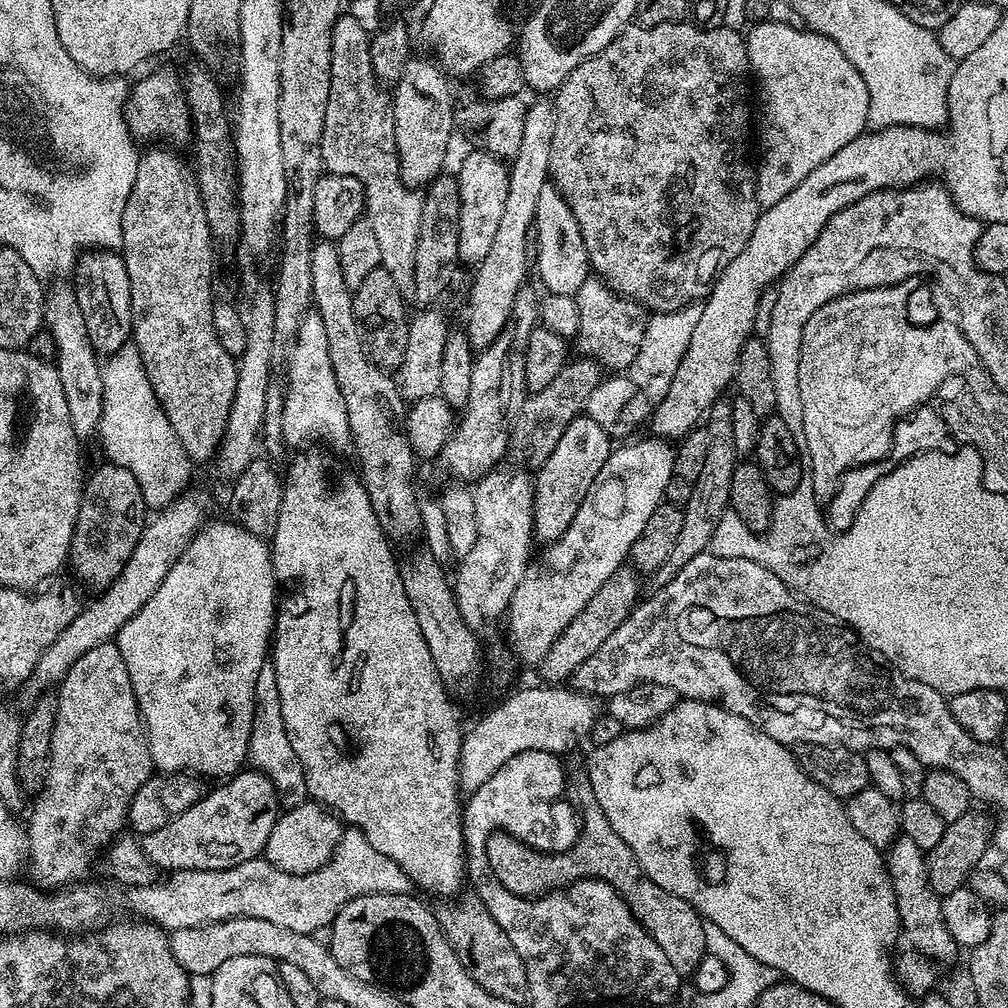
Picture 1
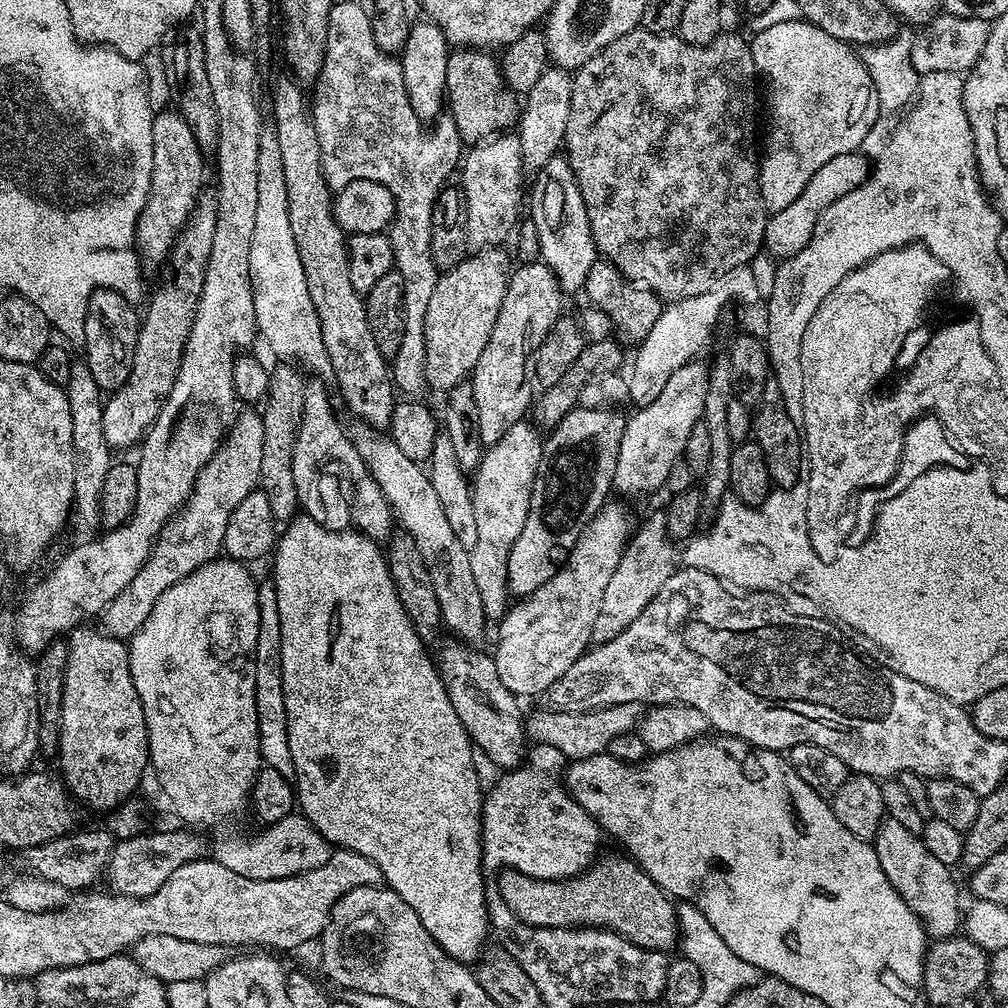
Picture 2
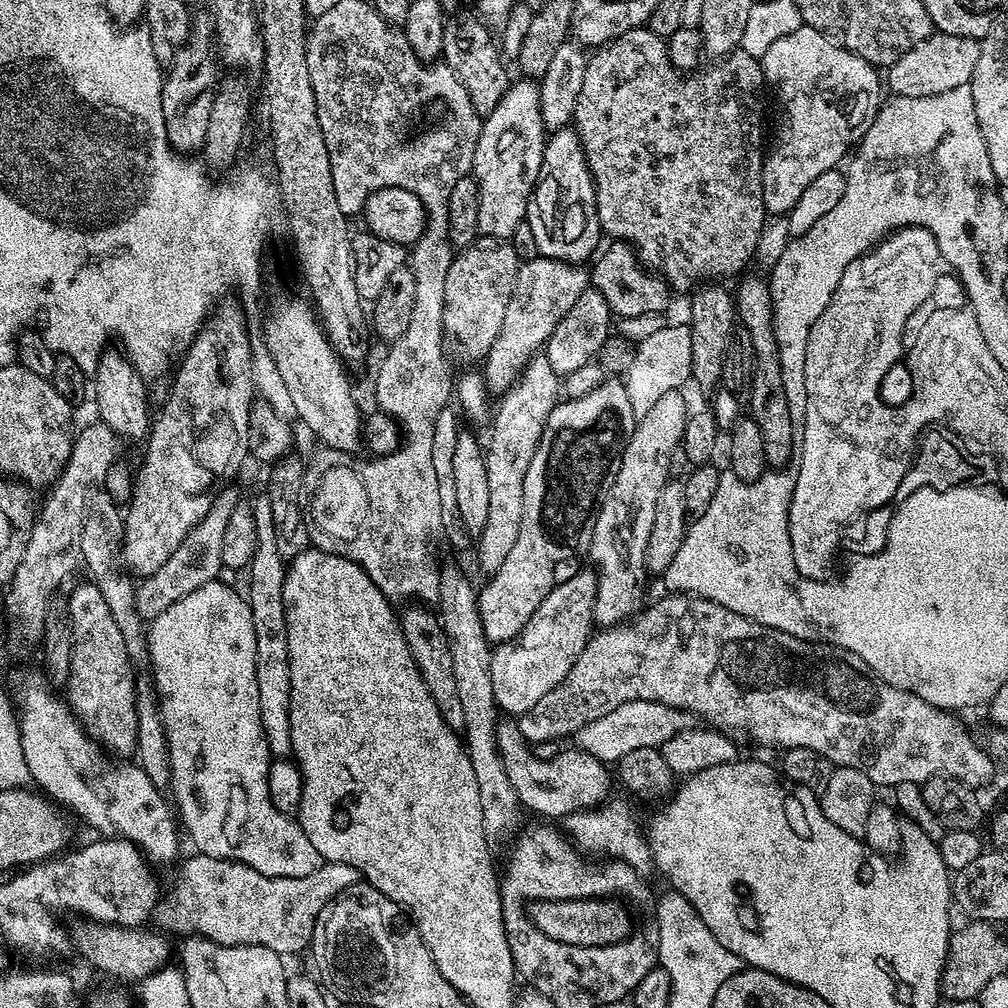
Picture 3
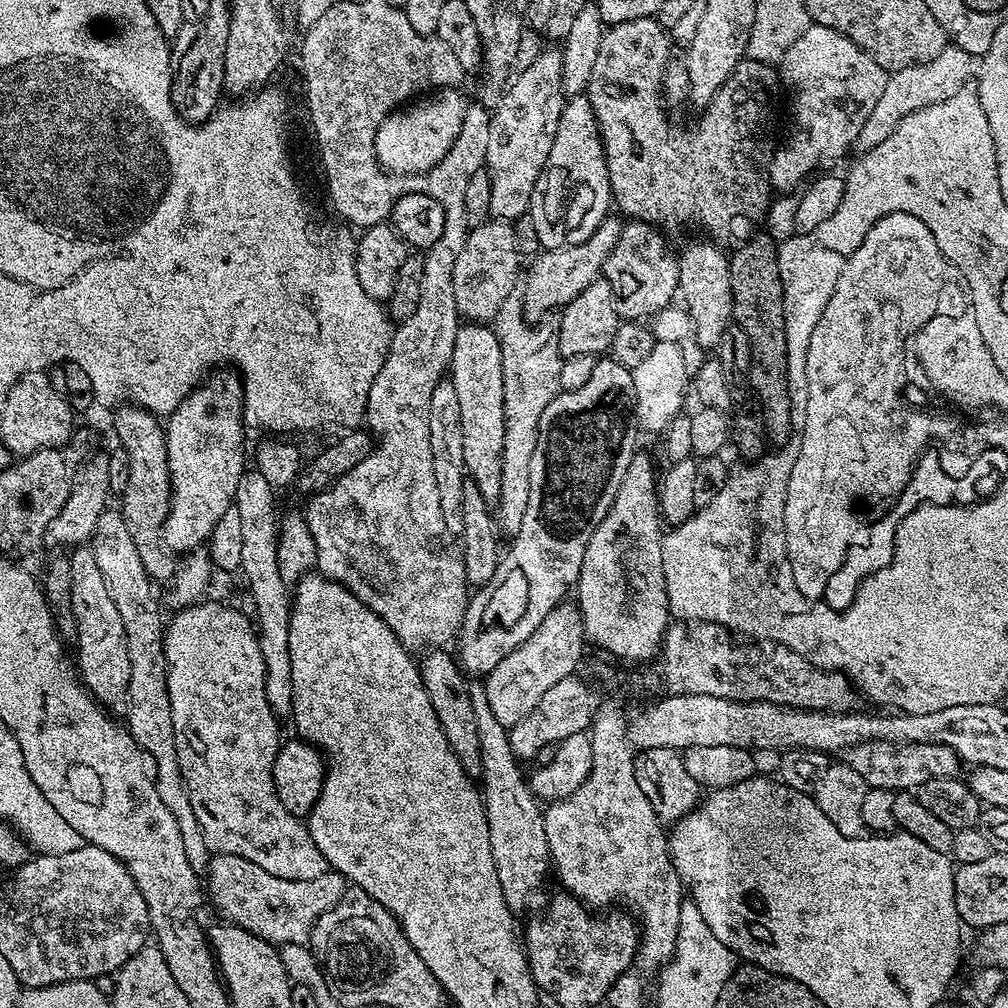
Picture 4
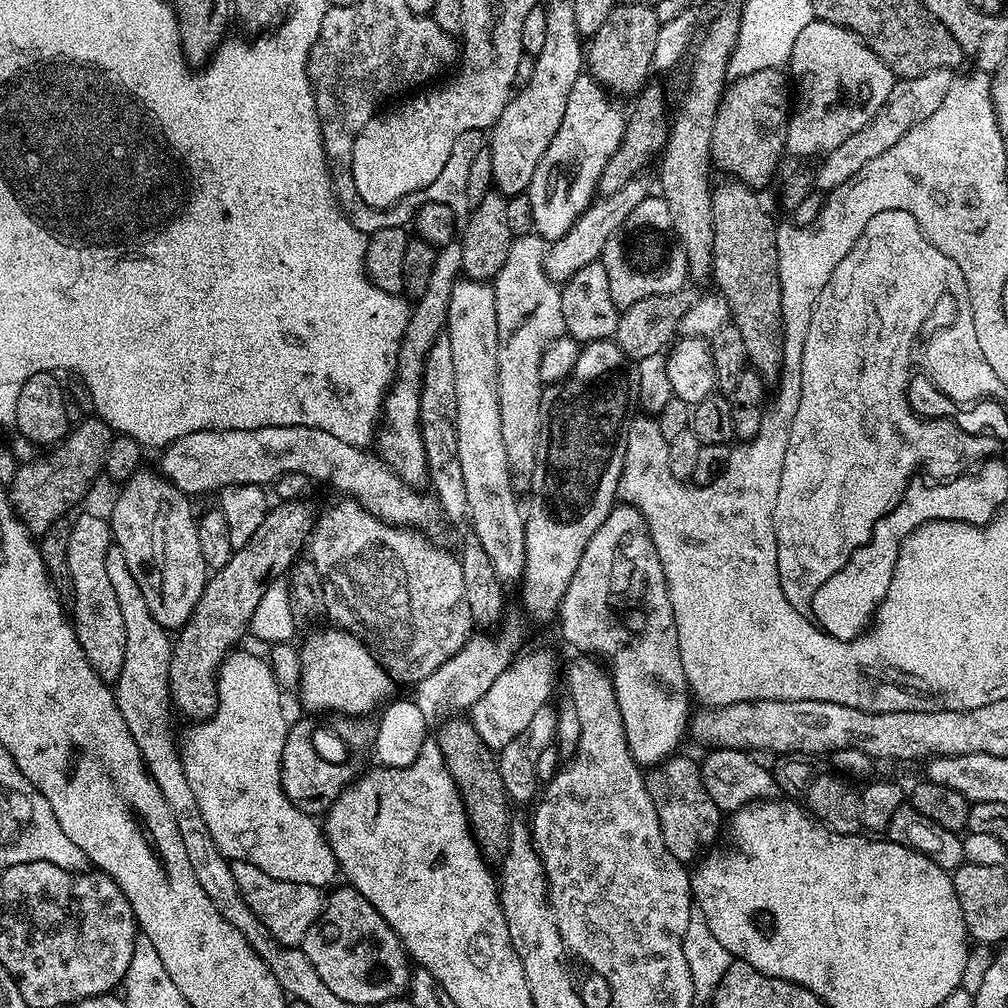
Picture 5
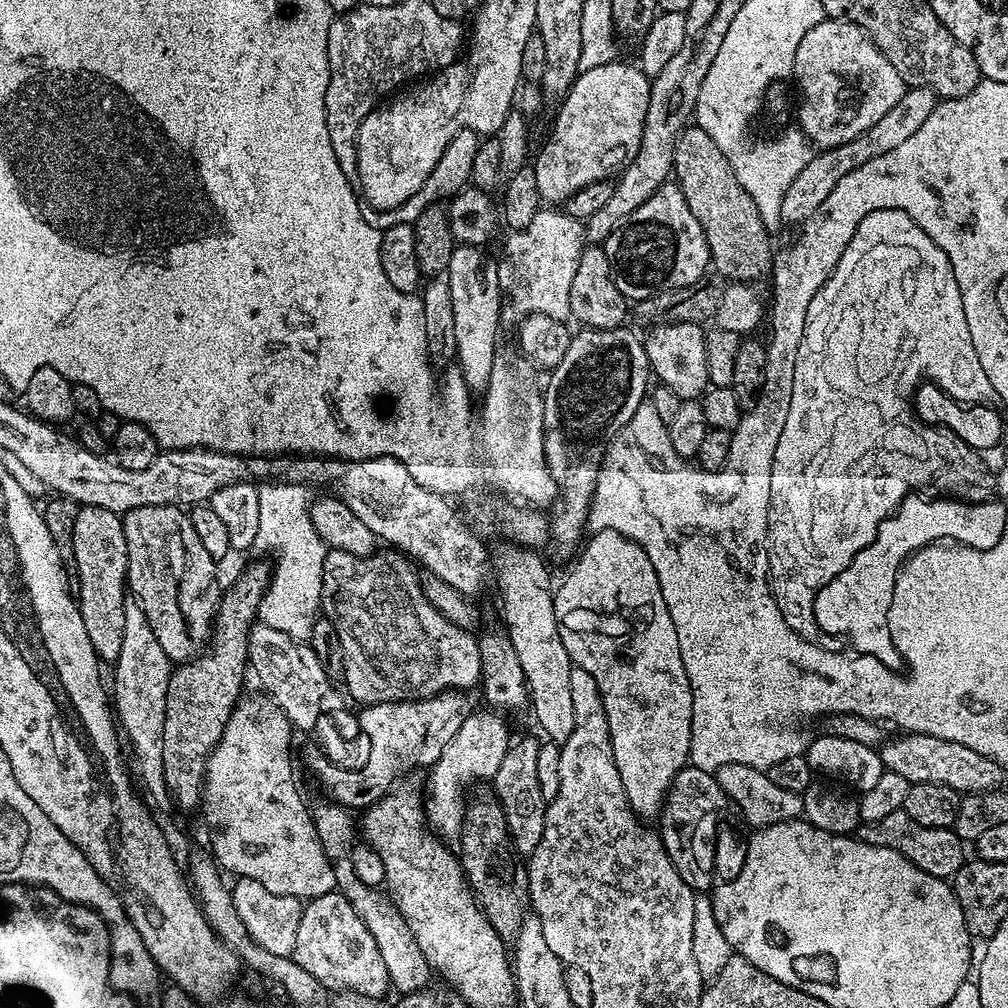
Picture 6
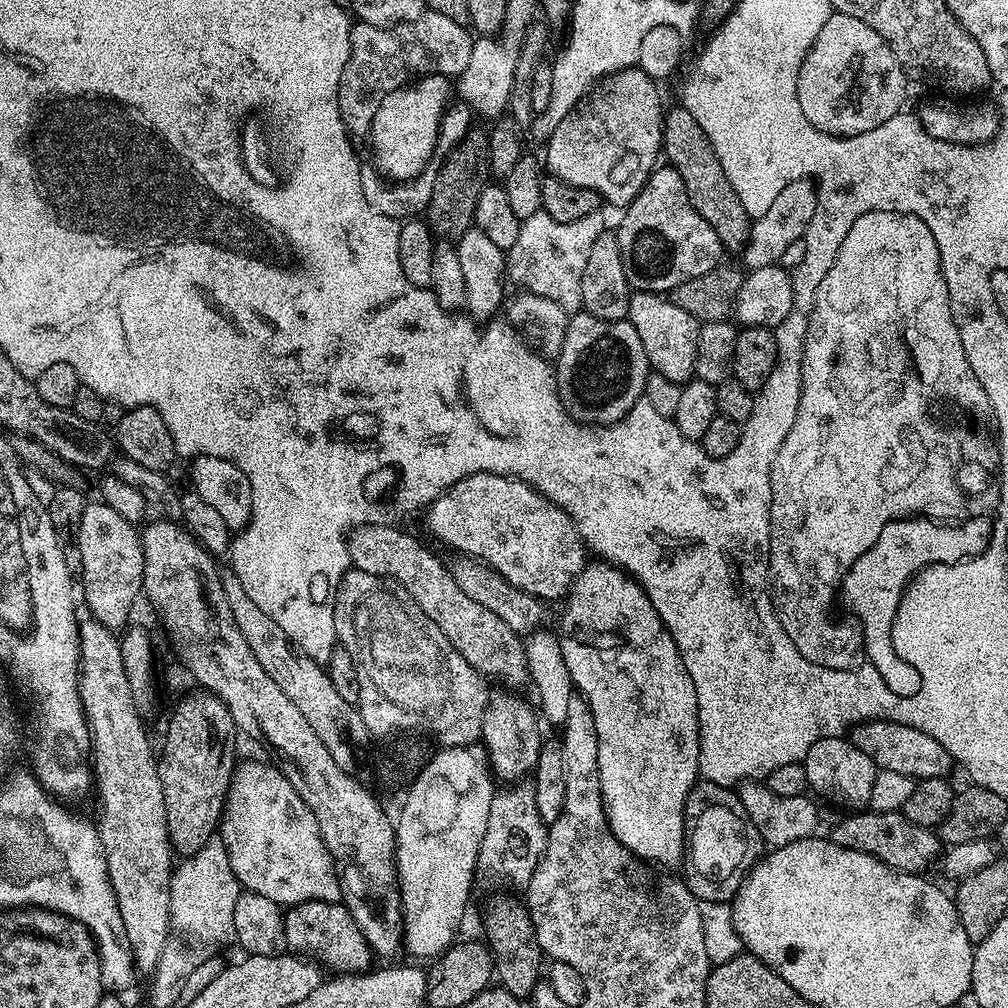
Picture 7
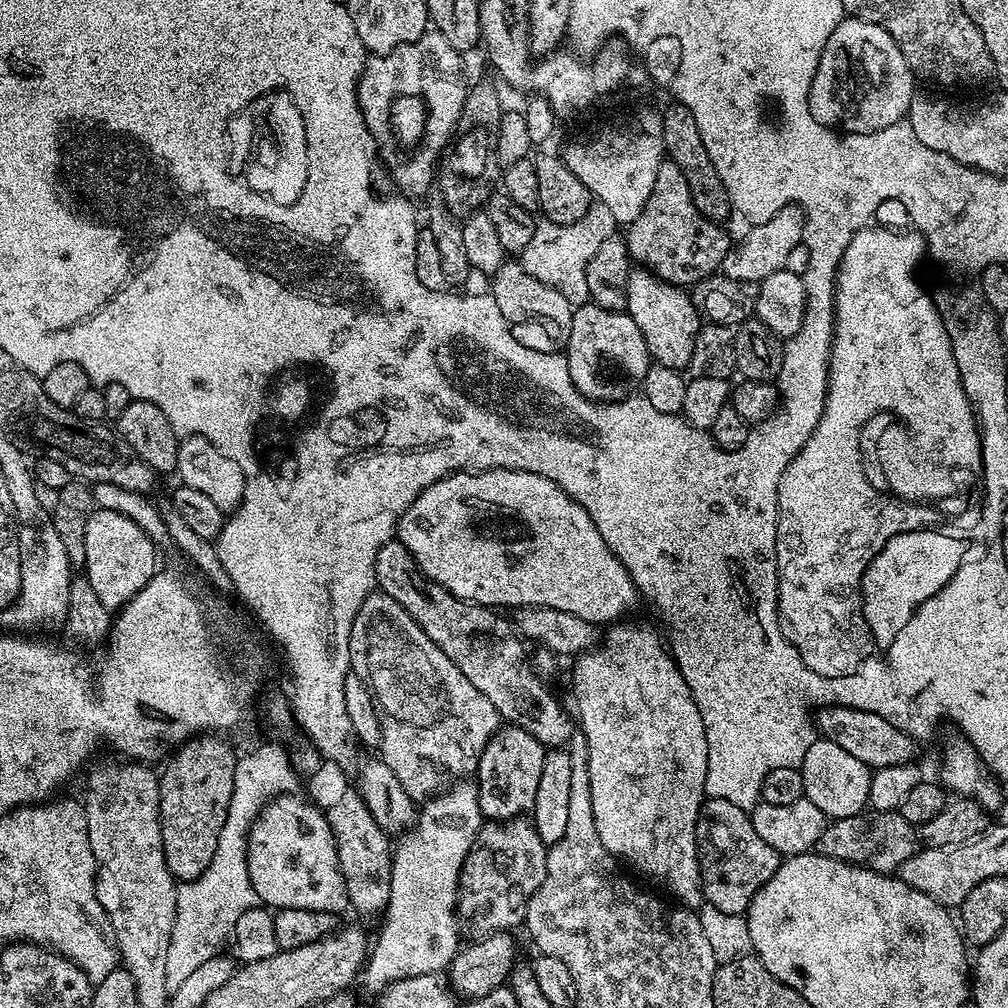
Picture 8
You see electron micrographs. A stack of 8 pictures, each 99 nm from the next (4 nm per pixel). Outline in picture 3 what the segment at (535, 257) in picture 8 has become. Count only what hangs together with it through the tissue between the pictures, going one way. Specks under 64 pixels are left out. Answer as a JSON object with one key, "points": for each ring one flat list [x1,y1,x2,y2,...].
{"points":[[536,354,527,366,520,369,519,376,508,391,499,397,500,405,497,408,495,405,490,420,492,437,488,444,486,440,486,451,483,453,486,478,490,481,490,510,486,513,486,526,478,538,477,544,480,545,476,548,484,574,496,572,498,566,506,562,506,554,510,554,514,542,518,542,518,530,522,526,522,482,526,482,526,470,530,466,530,458,534,458,534,450,538,450,546,418,550,418,561,399,561,377,550,370,550,362,545,356]]}

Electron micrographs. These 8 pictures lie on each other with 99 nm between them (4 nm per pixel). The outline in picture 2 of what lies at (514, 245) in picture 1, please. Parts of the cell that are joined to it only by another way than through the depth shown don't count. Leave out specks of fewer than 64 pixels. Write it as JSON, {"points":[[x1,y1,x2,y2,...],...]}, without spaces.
{"points":[[555,66,545,68,542,78,538,78,534,86,530,86,530,90,523,97,518,117,518,135,525,169,539,170,546,166,551,156,557,155,563,149,566,122,570,118,571,97,572,76,565,69]]}

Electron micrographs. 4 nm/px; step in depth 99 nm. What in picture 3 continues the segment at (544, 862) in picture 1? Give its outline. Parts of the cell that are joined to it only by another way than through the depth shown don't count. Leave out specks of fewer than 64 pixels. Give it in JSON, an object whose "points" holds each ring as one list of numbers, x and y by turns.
{"points":[[577,898,575,900,534,900,527,905,526,916,531,927,547,938,570,946,606,946,627,940,633,935,632,916,616,898]]}

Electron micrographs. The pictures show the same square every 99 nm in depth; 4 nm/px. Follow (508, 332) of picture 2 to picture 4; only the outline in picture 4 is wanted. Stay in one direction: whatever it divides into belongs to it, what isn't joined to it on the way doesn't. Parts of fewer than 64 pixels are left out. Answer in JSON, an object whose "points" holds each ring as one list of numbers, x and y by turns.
{"points":[[609,214,604,221,578,246,566,246,565,248,549,248,541,251,531,261,532,264,522,276,524,292,522,291,522,303,524,306,524,317,530,322,540,322,545,319,547,312,555,313,569,304,590,282,594,282,603,273,606,258,610,258,610,250,614,250,614,242,618,242,618,234,622,227,622,220,619,215]]}

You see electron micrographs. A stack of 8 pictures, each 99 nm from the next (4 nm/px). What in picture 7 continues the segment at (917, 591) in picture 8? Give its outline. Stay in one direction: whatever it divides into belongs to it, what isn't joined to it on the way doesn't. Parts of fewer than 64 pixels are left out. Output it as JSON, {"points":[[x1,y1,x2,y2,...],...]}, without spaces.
{"points":[[927,518,892,520,878,534,878,542,854,562,854,566,844,576,838,592,842,604,856,617,855,623,864,636,864,654,871,671,880,677,883,687,892,690,896,674,905,665,904,660,894,650,892,627,898,614,901,593,907,589,916,573,931,568,933,564,956,564,960,560,985,552,994,531,993,521,988,518,965,520,963,522,937,522]]}

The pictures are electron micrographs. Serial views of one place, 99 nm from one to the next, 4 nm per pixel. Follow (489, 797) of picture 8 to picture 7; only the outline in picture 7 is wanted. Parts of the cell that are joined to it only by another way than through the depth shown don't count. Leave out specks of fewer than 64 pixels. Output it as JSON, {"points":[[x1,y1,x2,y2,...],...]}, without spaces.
{"points":[[512,690,503,691,493,691,488,697,488,705,482,718,480,740,493,777,497,781,520,782,529,774,535,773,542,743,541,721,538,719,537,709,533,705,531,708,520,694]]}

